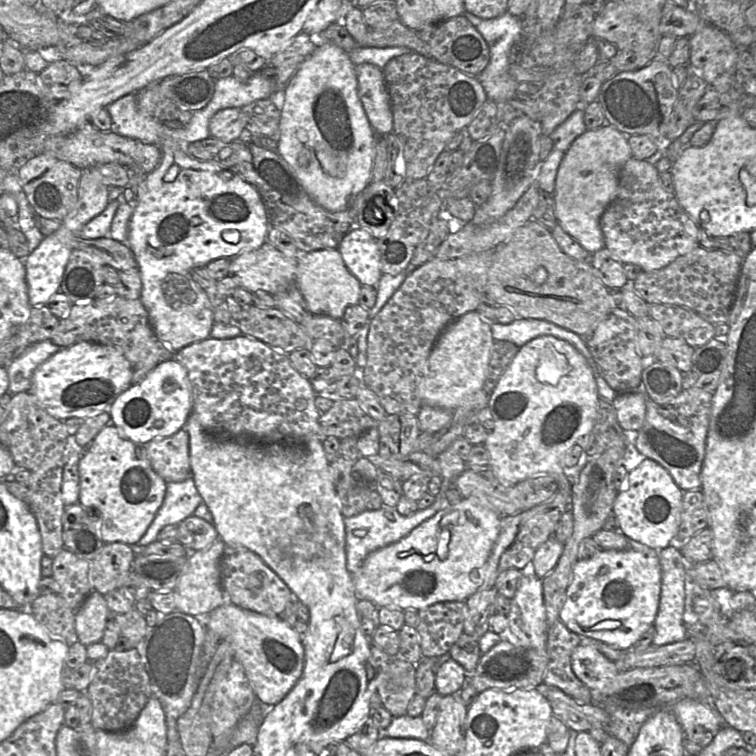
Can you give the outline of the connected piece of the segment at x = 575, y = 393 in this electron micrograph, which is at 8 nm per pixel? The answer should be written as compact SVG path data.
M543 335L521 346L488 402L492 422L488 423L488 437L483 445L489 452L490 469L495 477L505 486L515 486L538 475L563 474L564 455L575 444L581 443L595 424L599 398L591 368L572 344L552 335Z

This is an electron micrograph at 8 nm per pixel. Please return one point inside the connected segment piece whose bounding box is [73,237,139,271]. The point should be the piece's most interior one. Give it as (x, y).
(118, 255)

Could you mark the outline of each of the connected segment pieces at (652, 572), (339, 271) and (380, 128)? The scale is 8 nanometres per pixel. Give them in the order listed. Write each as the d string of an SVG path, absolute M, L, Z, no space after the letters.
M635 541L625 550L600 549L589 559L578 559L566 592L559 619L573 633L622 650L634 648L641 635L654 624L659 609L662 571L658 550Z
M338 249L314 250L297 258L296 285L308 311L340 320L346 309L358 304L361 284L346 268Z
M369 63L356 66L358 95L375 132L387 135L393 131L391 100L382 70Z

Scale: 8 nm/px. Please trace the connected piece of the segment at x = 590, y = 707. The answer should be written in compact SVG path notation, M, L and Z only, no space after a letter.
M541 684L536 687L549 701L553 715L560 719L570 731L580 733L593 727L605 728L608 714L596 703L579 704L555 686Z

